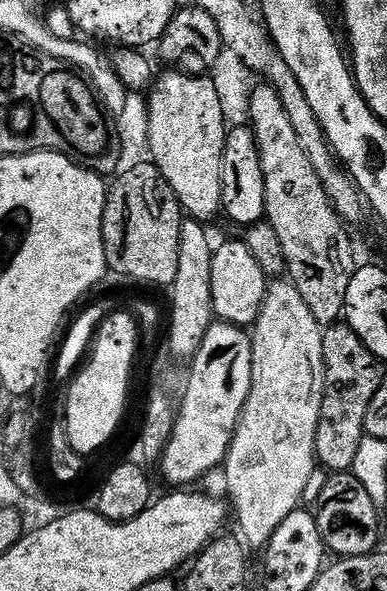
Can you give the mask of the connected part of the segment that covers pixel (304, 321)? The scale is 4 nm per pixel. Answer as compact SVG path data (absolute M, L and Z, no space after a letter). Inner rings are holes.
M274 279L267 284L262 306L249 330L252 375L248 395L238 413L230 446L220 466L220 473L226 476L226 493L230 496L232 517L238 520L237 532L251 550L261 550L269 541L272 531L276 531L276 526L284 520L284 515L299 508L308 475L316 466L314 436L324 383L322 331L323 326L312 319L312 311L308 311L293 281Z

